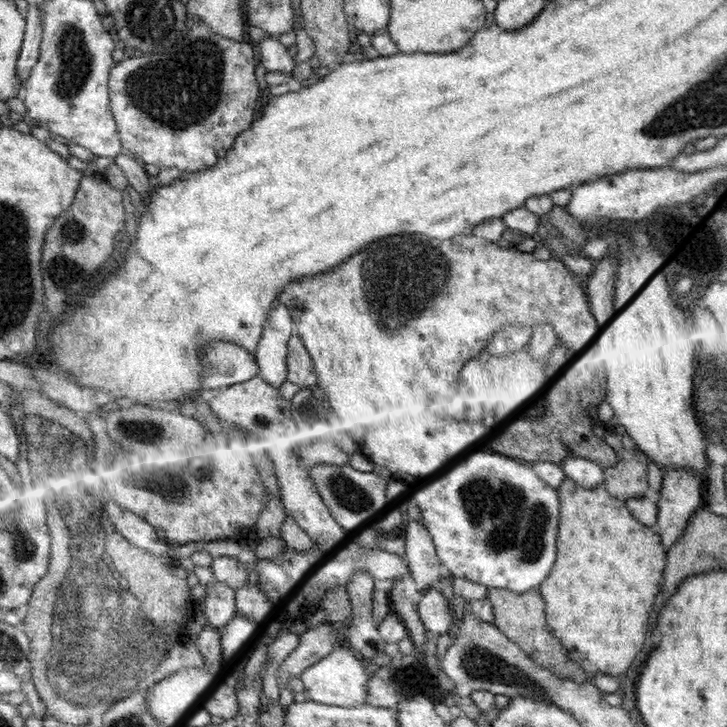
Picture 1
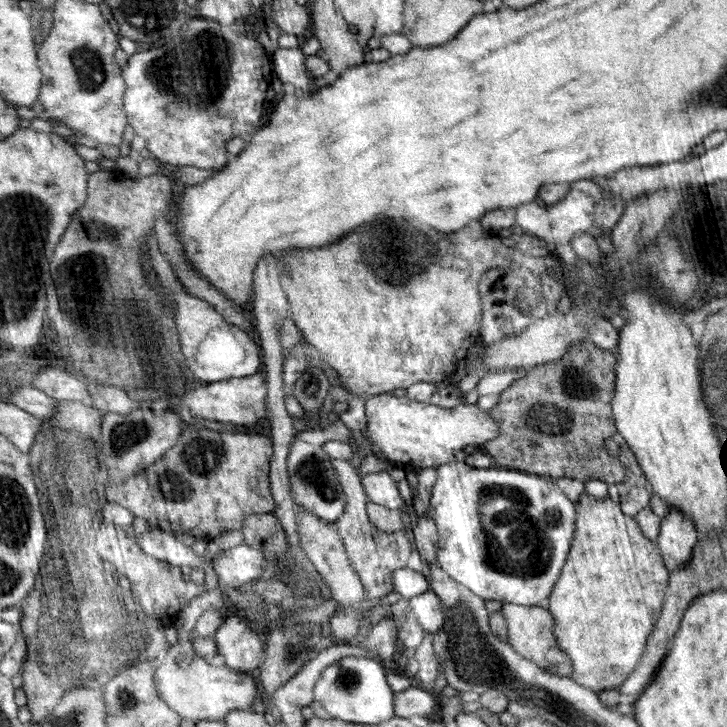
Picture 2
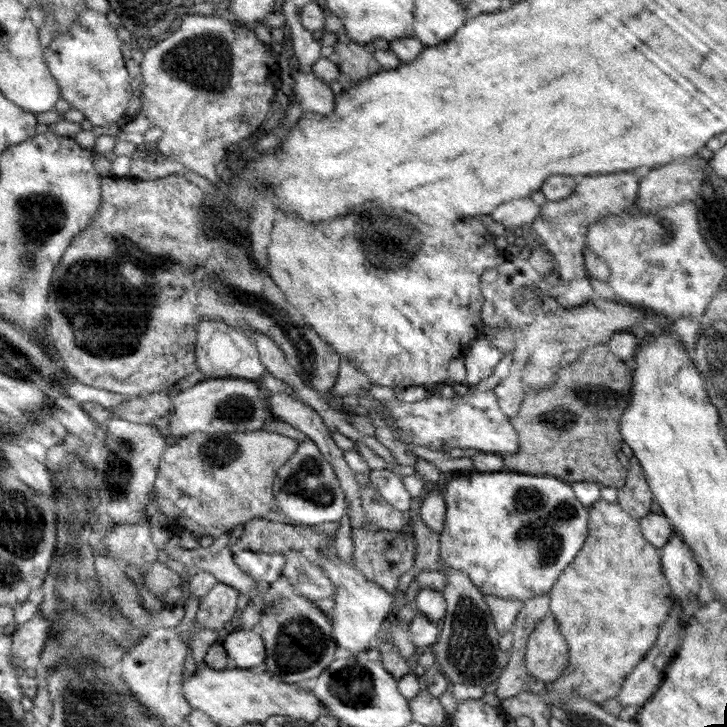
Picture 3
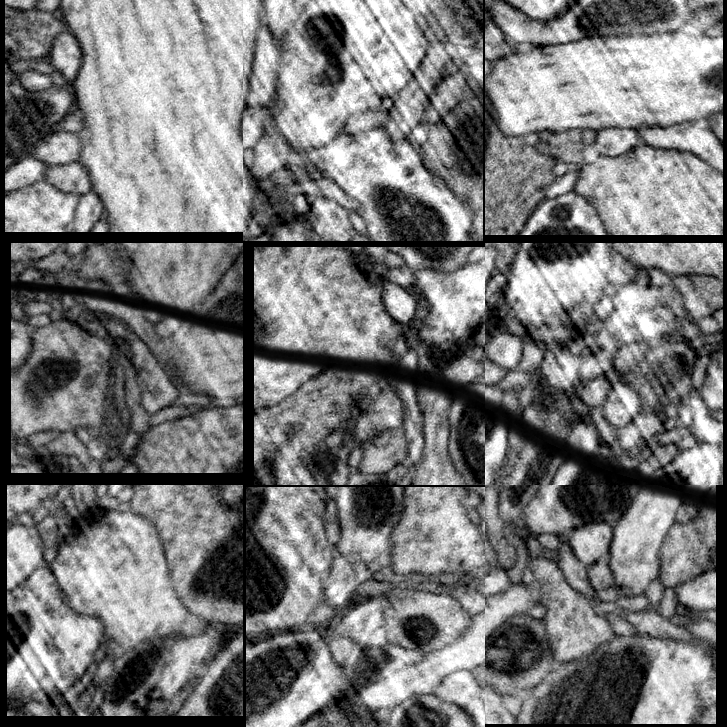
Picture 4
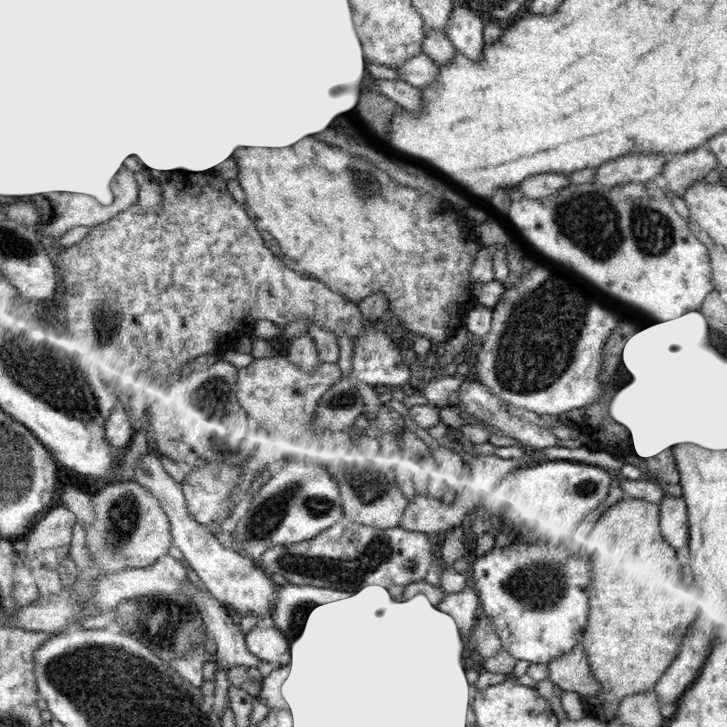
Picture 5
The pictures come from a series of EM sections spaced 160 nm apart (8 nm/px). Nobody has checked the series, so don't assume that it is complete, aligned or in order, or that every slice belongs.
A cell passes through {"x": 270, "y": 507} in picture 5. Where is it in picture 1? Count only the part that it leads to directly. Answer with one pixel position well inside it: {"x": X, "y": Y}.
{"x": 357, "y": 500}

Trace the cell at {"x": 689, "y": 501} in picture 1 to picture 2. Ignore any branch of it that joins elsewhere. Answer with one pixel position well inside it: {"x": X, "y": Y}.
{"x": 678, "y": 536}

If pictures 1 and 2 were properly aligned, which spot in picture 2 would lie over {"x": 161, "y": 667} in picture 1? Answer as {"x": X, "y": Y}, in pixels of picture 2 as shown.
{"x": 143, "y": 655}

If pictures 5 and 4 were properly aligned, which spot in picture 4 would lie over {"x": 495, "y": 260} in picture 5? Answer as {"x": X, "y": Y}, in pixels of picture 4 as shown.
{"x": 317, "y": 231}

